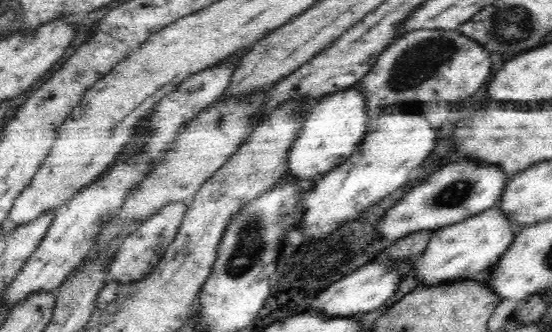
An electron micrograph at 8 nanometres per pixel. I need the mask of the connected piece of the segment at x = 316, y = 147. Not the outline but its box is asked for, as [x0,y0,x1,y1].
[288,86,368,180]

